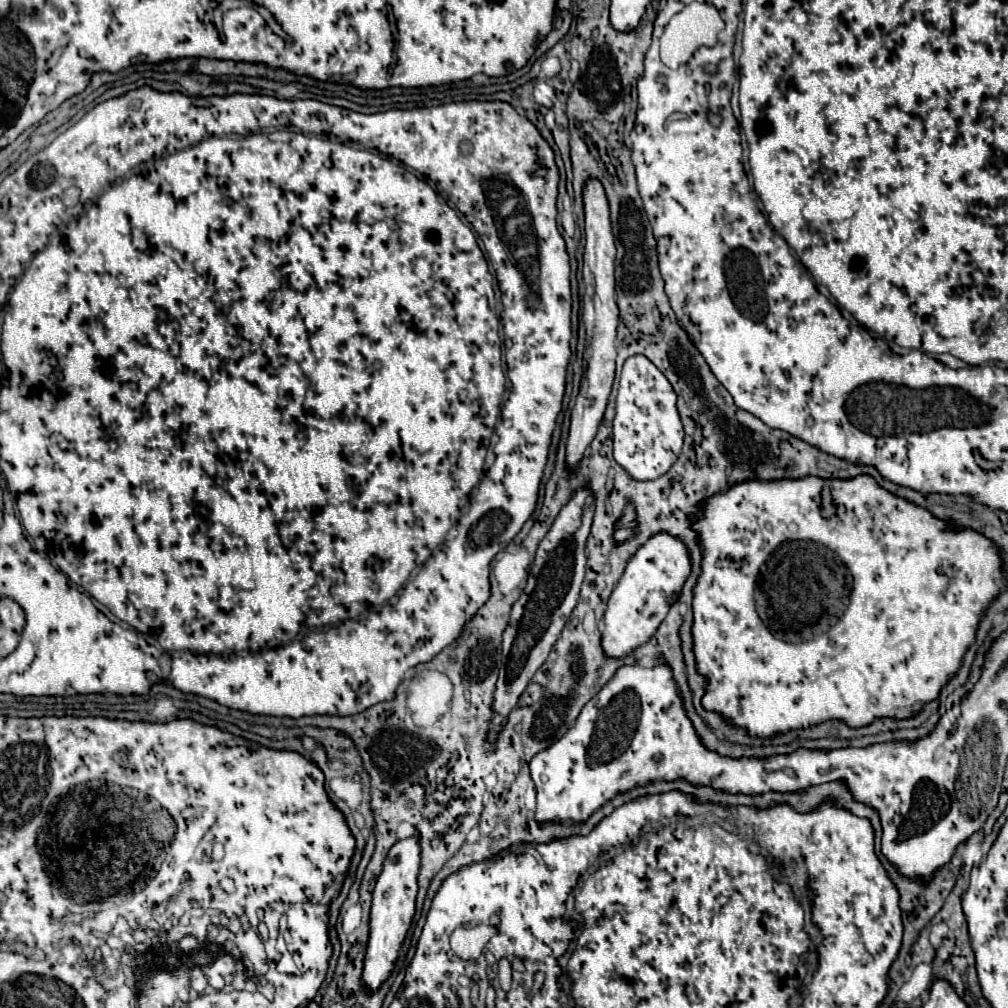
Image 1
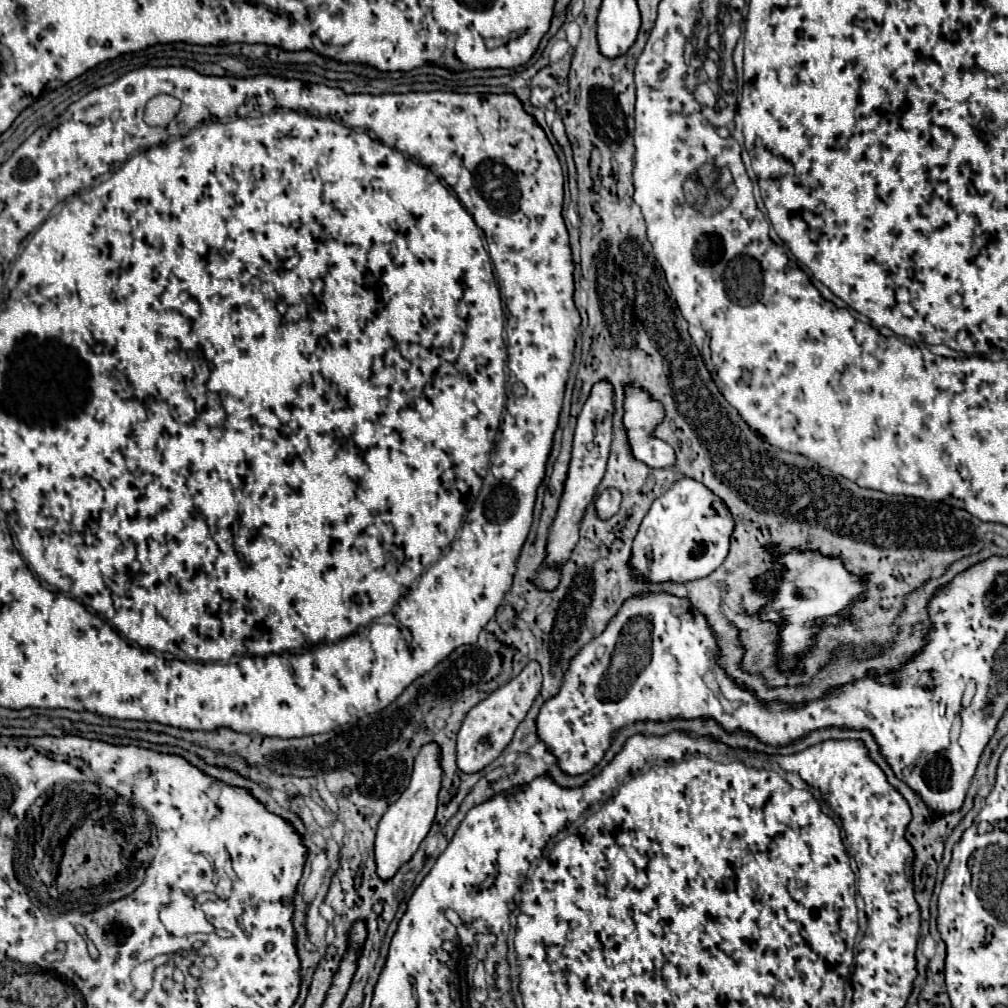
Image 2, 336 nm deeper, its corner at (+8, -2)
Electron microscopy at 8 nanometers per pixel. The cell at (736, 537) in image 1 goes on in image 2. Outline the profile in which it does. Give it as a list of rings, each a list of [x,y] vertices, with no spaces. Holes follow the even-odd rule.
[[[793,551],[785,557],[779,557],[779,561],[783,563],[783,571],[779,571],[779,573],[769,571],[765,577],[765,581],[767,581],[765,589],[775,587],[777,595],[761,611],[759,617],[769,619],[769,621],[777,621],[779,617],[787,619],[787,625],[781,631],[781,643],[777,649],[777,655],[781,657],[781,669],[785,669],[793,663],[793,655],[805,653],[811,649],[813,637],[817,633],[817,629],[809,625],[813,619],[823,619],[833,625],[847,621],[847,617],[843,617],[841,611],[845,607],[849,607],[857,597],[863,595],[865,581],[861,577],[855,577],[849,571],[845,571],[845,567],[839,559],[823,557],[817,551]]]

